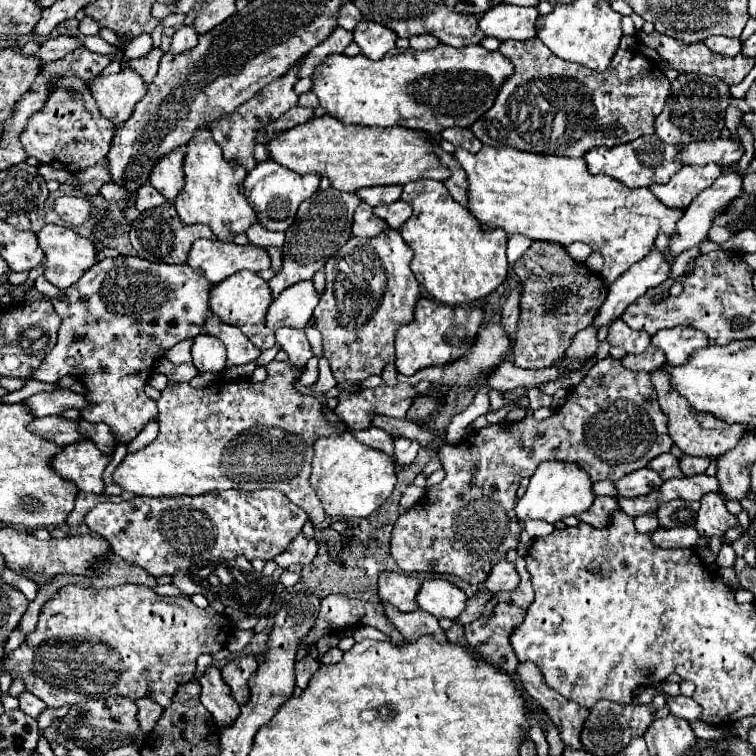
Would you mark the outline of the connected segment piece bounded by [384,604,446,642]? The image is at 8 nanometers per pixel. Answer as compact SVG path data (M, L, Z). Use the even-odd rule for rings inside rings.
M384 604L384 612L386 612L386 618L398 628L398 632L408 642L414 642L416 638L420 638L424 634L432 634L438 642L446 642L446 634L440 628L438 620L424 610L414 610L414 612L404 614L404 612L398 612L394 606Z

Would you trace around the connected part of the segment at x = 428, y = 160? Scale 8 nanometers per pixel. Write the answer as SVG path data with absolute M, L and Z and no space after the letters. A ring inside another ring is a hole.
M332 114L312 118L300 126L294 126L280 134L280 138L266 144L270 158L288 170L298 174L318 174L328 176L336 190L356 192L366 186L386 186L386 184L408 184L420 178L448 180L450 170L436 158L430 134L420 134L420 130L408 130L406 126L396 128L368 128L368 126L344 126Z

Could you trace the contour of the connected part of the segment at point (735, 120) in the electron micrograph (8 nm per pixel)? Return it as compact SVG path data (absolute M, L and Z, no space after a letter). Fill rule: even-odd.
M731 105L726 110L724 117L725 126L729 129L732 134L731 137L735 140L739 140L739 136L737 135L737 126L743 114L744 113L742 111Z

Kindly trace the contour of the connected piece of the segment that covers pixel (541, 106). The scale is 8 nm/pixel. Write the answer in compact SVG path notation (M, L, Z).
M538 38L502 42L500 52L516 66L516 70L504 82L494 106L470 126L474 136L486 146L510 146L522 152L570 158L584 156L588 150L598 146L614 148L644 134L654 134L654 118L662 112L670 92L670 82L664 72L640 50L618 50L618 54L612 58L612 64L604 72L594 72L586 66L558 58Z

